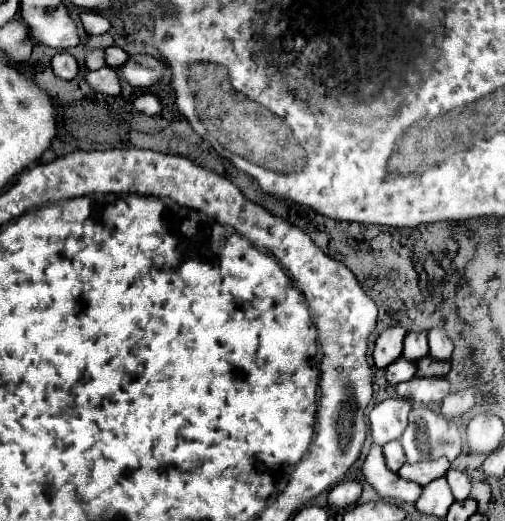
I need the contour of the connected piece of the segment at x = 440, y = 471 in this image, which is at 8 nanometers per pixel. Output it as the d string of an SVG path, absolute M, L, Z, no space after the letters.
M439 458L439 460L425 460L419 464L405 464L399 470L399 476L411 482L417 482L419 486L425 486L435 478L445 476L447 470L449 470L449 462L445 458Z

